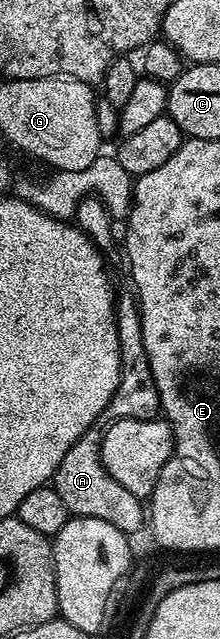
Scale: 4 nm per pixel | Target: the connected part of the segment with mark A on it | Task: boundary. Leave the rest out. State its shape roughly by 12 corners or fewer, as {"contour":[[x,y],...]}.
{"contour":[[104,429],[85,430],[53,487],[71,516],[144,531],[144,501],[101,462]]}

